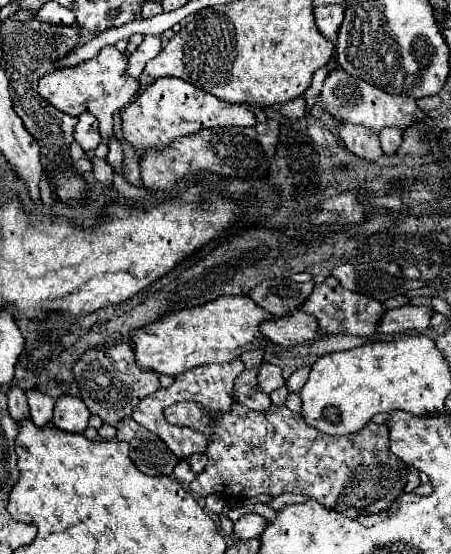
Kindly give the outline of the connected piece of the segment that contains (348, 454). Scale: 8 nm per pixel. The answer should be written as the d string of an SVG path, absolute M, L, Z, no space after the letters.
M194 402L170 406L166 418L172 424L202 430L210 438L208 464L190 482L190 490L198 496L220 494L246 500L258 494L306 494L344 516L358 518L388 510L406 486L408 468L390 452L386 424L368 422L354 434L330 436L314 430L286 406L258 412L234 404L228 414L218 414L214 426L208 426L208 412Z

